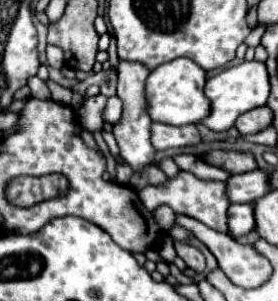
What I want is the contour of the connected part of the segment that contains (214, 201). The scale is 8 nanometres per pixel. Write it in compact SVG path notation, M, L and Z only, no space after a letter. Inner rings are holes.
M180 171L164 187L152 187L152 185L144 187L142 191L138 191L138 199L148 211L154 211L156 207L166 203L178 215L188 215L192 219L198 219L200 223L204 223L206 227L210 227L214 231L226 233L226 209L228 209L230 203L226 201L226 191L224 191L224 183L222 181L202 181L202 179L196 179L188 171Z

